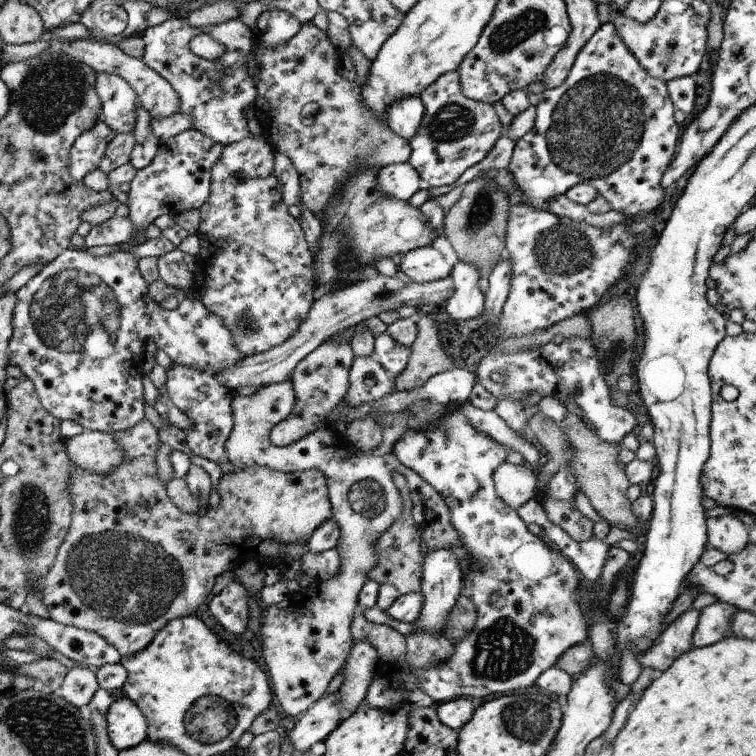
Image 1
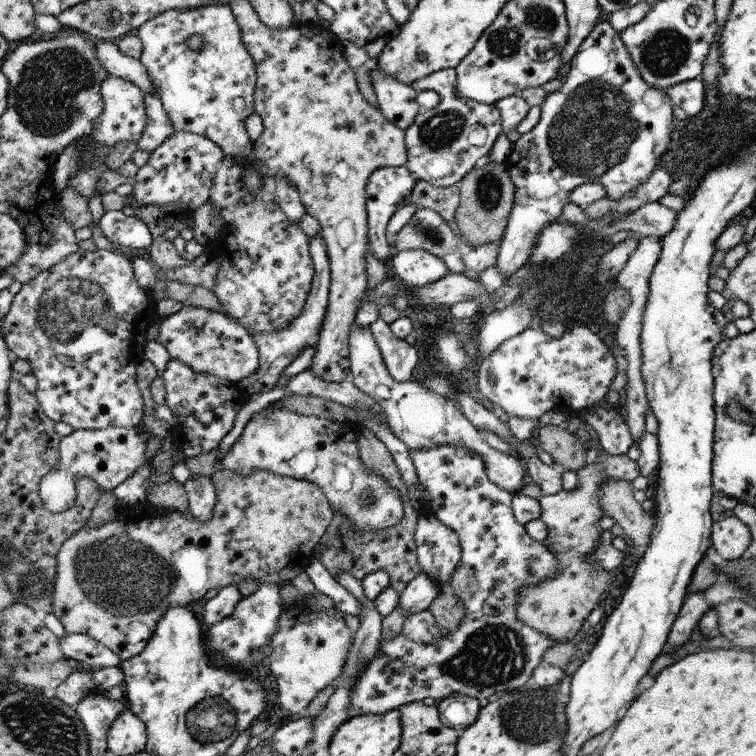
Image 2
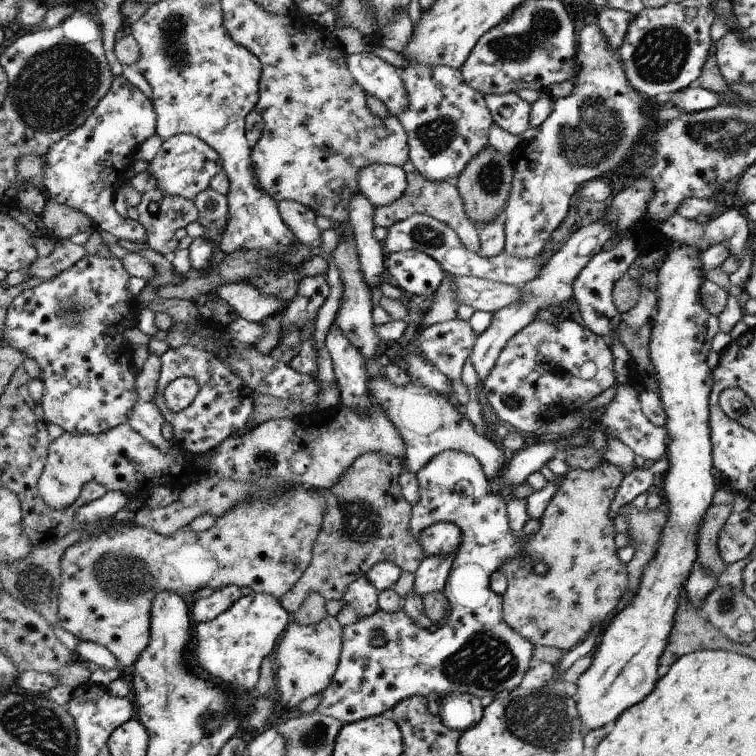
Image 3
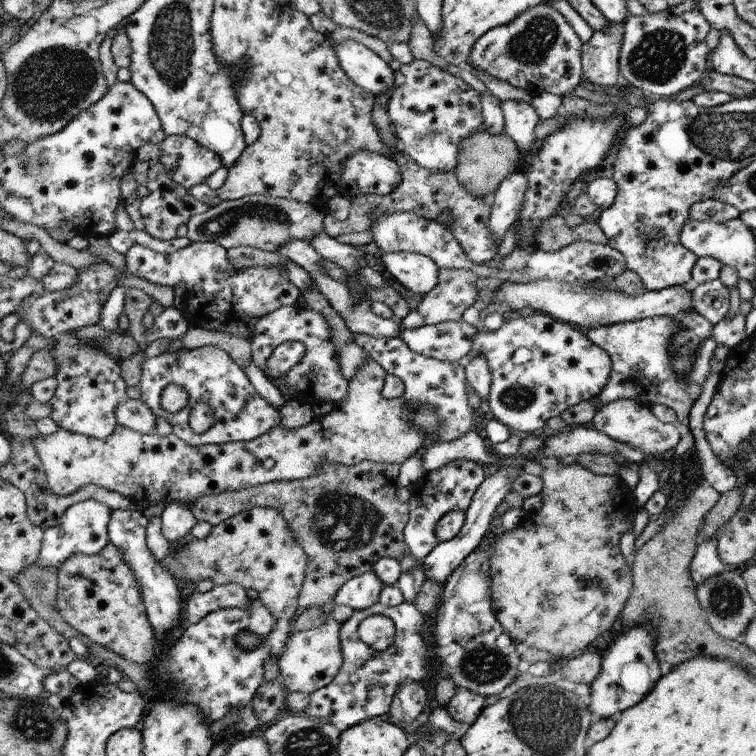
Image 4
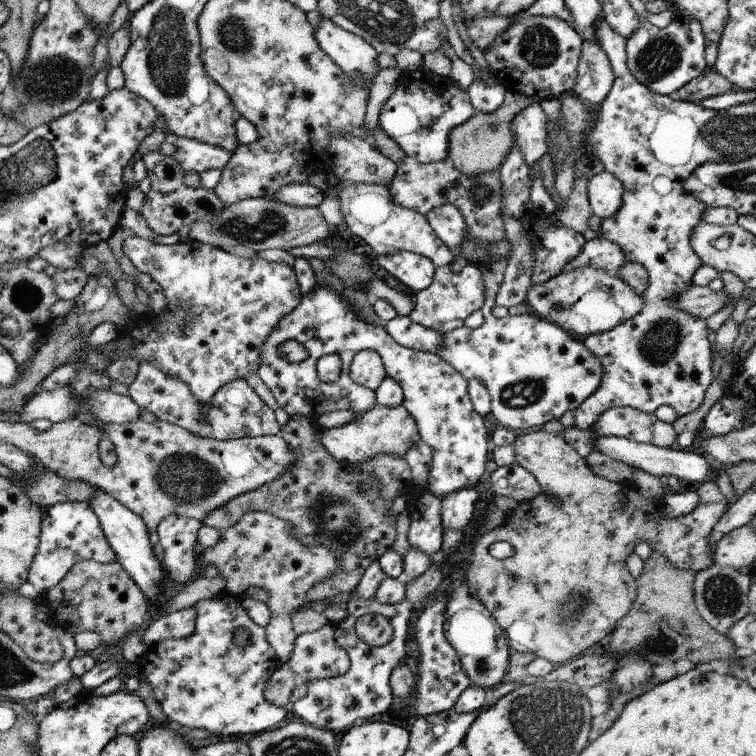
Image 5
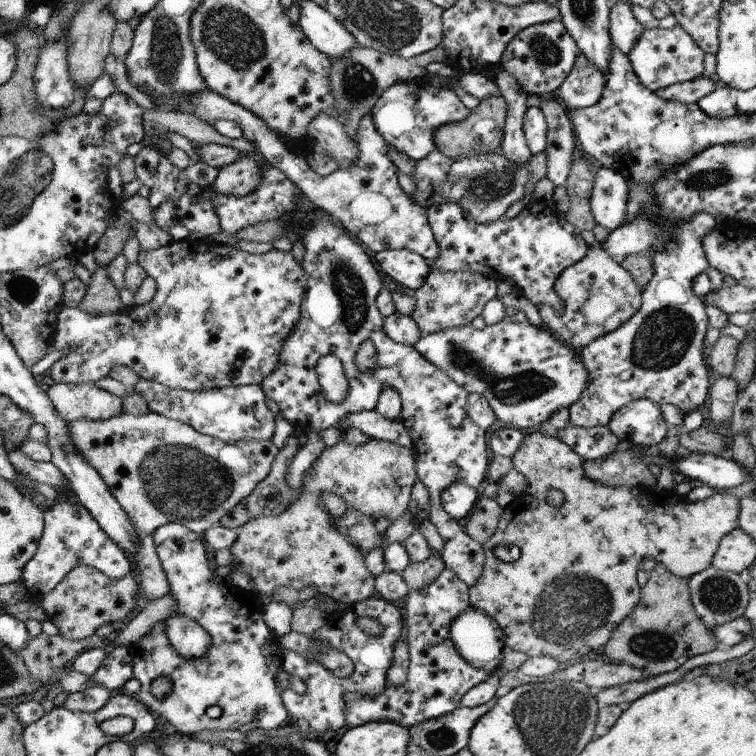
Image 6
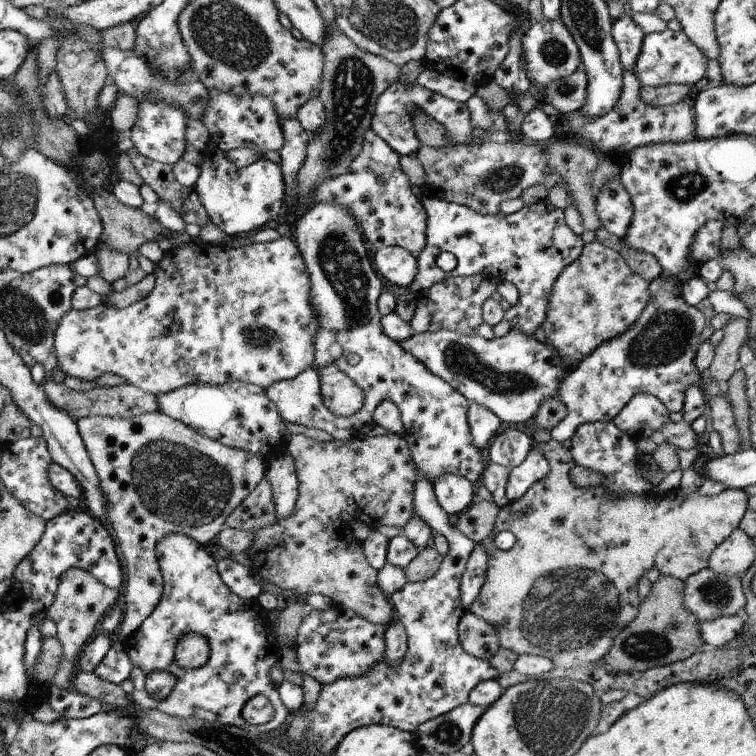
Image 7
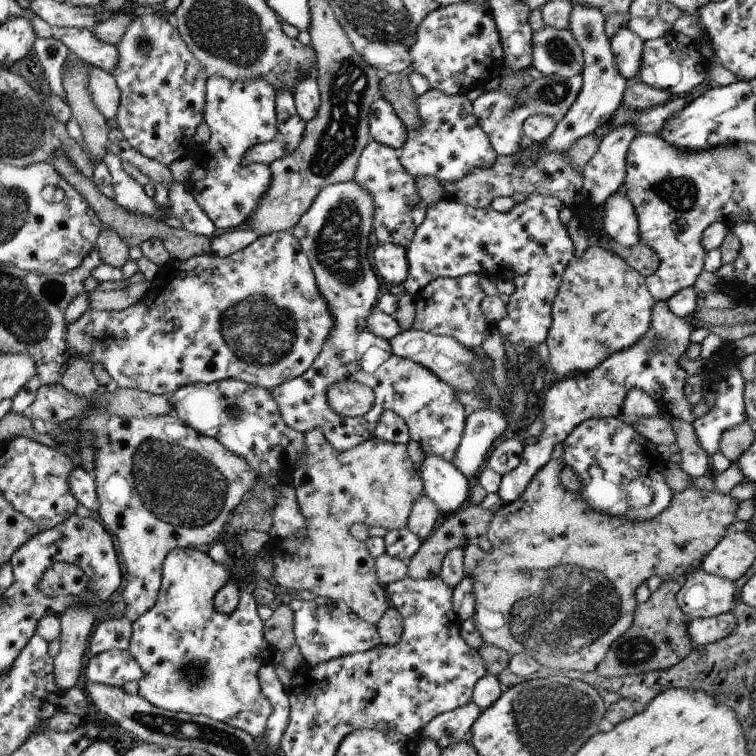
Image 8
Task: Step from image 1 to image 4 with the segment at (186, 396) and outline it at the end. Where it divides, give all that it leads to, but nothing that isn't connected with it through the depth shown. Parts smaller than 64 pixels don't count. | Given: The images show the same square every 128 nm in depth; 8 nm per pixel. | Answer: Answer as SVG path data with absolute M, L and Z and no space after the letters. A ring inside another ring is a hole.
M205 345L194 349L184 349L173 353L166 351L159 356L146 358L141 381L141 398L160 418L167 420L176 436L194 447L221 445L233 441L249 441L273 429L281 422L278 412L254 390L242 368L226 354L222 348ZM169 384L184 387L189 394L188 404L177 413L169 413L161 405L161 394ZM198 403L205 403L213 408L215 423L203 433L195 433L190 425L192 410Z

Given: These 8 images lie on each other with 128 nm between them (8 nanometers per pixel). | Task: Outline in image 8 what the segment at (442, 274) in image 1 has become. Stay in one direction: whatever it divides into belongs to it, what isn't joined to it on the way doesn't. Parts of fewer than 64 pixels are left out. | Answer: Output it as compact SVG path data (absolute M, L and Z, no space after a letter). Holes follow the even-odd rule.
M385 243L374 250L374 268L390 284L403 284L408 278L408 260L402 246Z

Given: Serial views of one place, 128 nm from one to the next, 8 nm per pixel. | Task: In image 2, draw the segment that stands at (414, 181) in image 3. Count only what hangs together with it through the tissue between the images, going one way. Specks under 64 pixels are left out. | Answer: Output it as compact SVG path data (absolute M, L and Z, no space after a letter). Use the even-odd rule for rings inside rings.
M417 179L410 196L403 201L402 205L399 205L399 208L409 202L416 204L418 209L429 208L435 210L461 240L455 215L459 205L458 184L449 187L435 187L429 182Z

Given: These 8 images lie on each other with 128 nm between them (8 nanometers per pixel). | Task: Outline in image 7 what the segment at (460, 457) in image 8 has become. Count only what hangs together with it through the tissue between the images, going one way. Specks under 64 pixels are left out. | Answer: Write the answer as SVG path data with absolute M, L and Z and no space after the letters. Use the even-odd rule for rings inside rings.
M470 404L467 411L467 422L472 434L472 442L478 452L488 448L489 444L498 436L498 429L502 420L480 404Z

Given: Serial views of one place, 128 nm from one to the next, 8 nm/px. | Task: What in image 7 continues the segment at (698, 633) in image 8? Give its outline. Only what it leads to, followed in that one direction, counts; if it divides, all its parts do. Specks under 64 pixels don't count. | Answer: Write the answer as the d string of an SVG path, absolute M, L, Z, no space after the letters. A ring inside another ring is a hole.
M743 614L724 616L700 623L700 636L707 648L723 648L734 641L745 626Z

